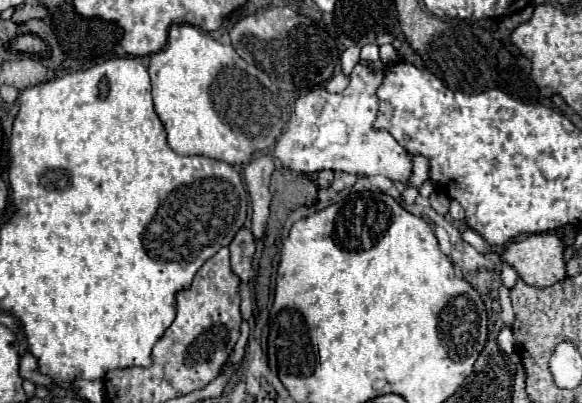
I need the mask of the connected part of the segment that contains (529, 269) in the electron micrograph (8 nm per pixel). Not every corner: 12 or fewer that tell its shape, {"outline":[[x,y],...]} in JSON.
{"outline":[[554,233],[510,241],[500,259],[524,283],[546,287],[566,277]]}

